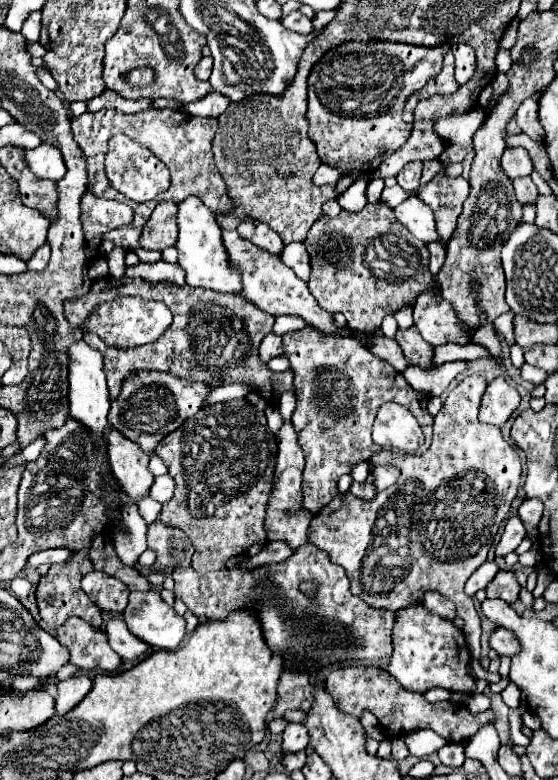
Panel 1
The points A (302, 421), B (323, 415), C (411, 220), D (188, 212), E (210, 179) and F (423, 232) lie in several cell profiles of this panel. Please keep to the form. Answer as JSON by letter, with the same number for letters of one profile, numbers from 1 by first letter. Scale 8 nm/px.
{"A":1,"B":1,"C":2,"D":3,"E":4,"F":2}

